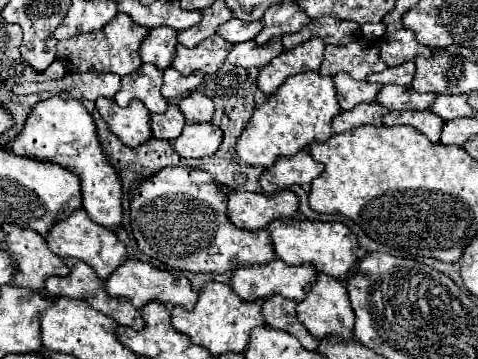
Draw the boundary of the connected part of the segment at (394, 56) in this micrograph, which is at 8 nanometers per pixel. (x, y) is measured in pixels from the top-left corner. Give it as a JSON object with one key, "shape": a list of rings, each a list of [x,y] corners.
{"shape":[[[402,28],[402,30],[398,30],[390,36],[384,36],[380,40],[380,56],[384,58],[384,62],[388,66],[398,66],[398,64],[404,64],[408,60],[414,60],[416,56],[430,58],[432,48],[418,44],[416,38],[412,36],[412,32]]]}

